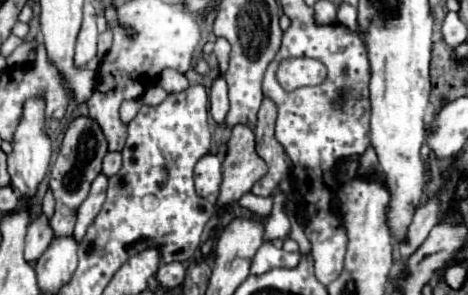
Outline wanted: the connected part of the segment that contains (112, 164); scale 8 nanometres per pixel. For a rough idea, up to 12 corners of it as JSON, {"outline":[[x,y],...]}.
{"outline":[[118,151],[106,153],[102,173],[112,177],[122,167]]}

